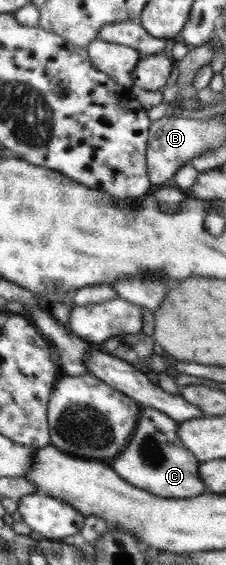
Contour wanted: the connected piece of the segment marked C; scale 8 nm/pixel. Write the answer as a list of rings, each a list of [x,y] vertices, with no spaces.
[[[142,407],[128,444],[109,463],[112,470],[128,484],[164,498],[185,499],[206,493],[198,472],[200,462],[178,440],[177,423],[177,420],[166,416],[161,410]]]

